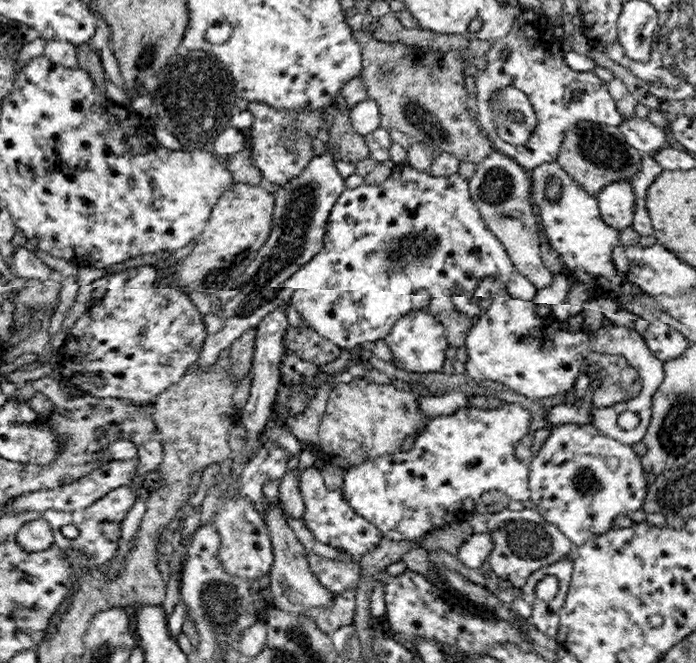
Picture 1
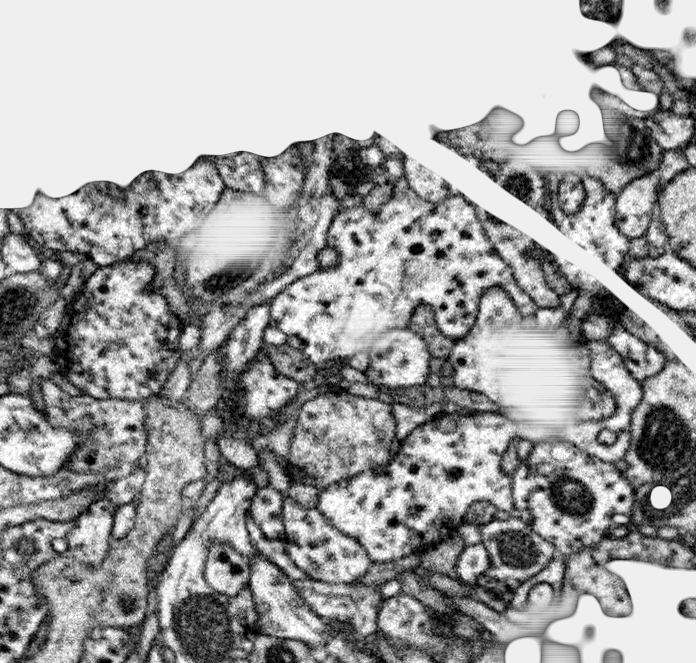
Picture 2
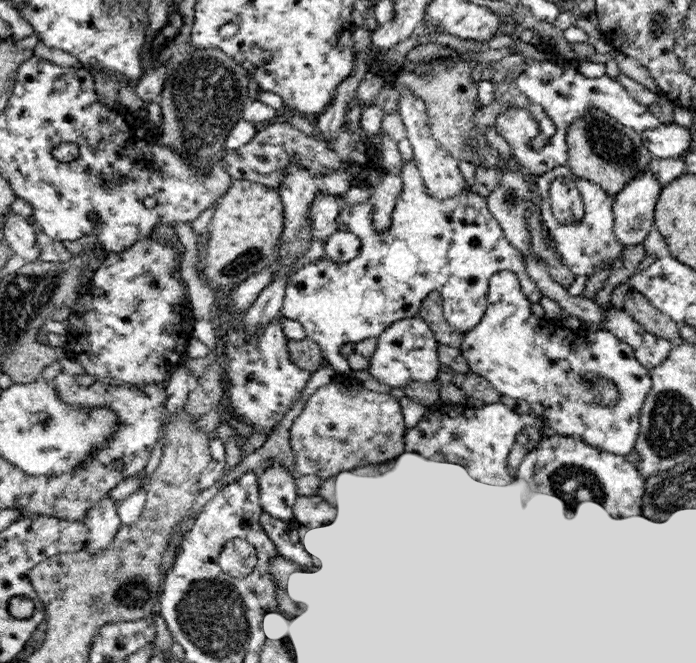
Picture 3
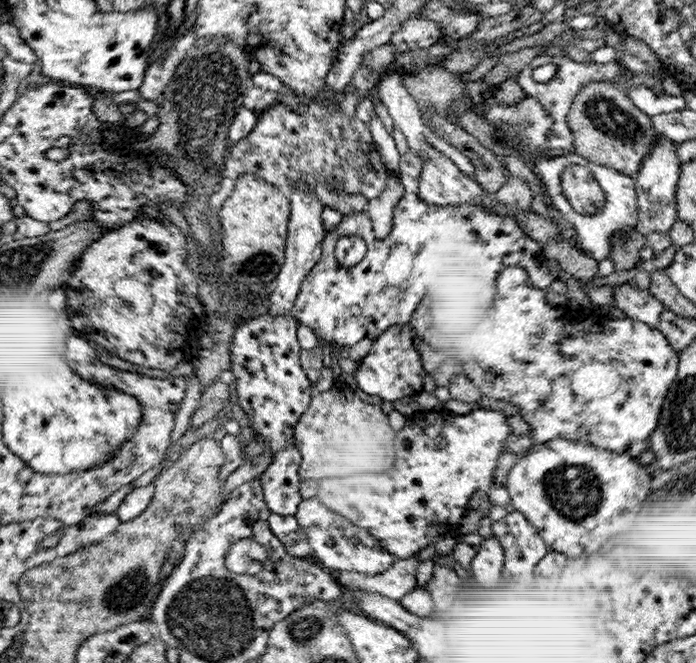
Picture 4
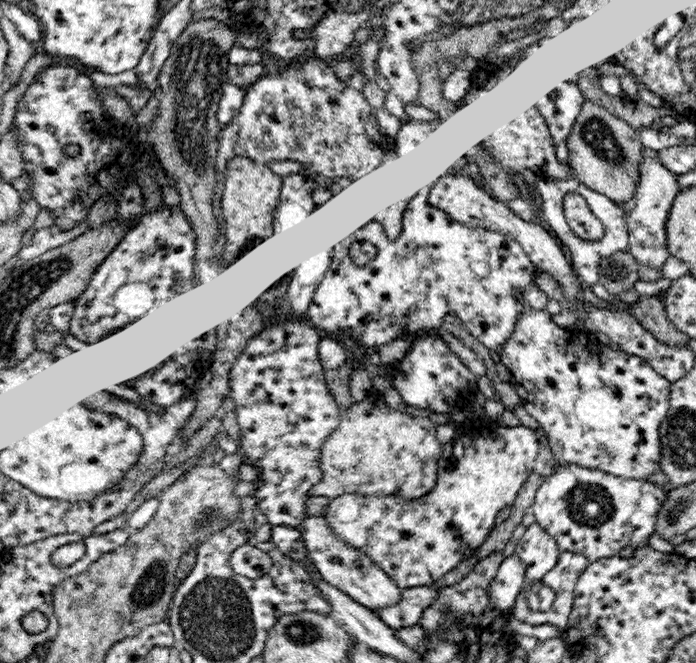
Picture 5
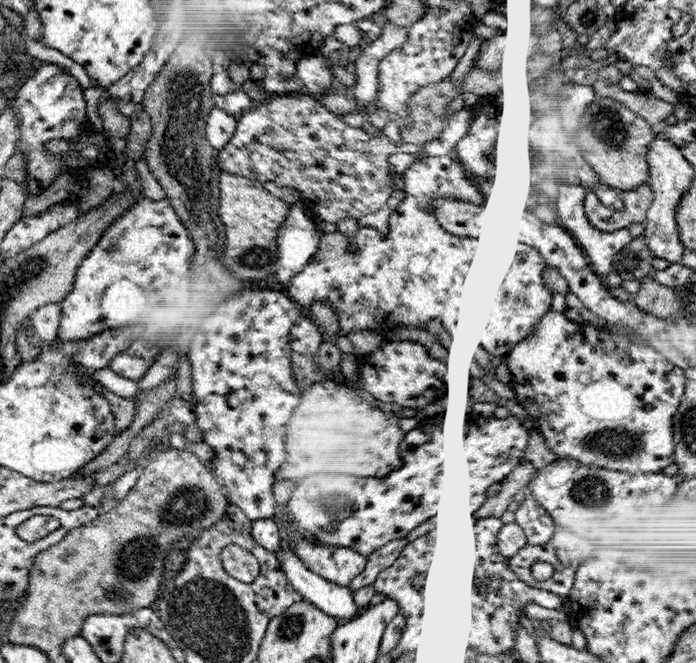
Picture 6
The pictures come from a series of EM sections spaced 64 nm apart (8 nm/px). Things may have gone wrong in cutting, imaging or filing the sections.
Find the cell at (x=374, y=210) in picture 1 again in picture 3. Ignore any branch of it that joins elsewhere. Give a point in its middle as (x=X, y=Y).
(x=454, y=247)

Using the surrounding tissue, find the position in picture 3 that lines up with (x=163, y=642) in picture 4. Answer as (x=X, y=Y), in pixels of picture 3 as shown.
(x=172, y=638)

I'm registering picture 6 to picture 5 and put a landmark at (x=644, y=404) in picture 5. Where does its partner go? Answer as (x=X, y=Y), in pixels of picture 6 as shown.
(x=655, y=395)

